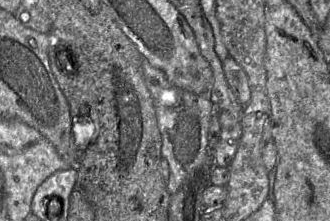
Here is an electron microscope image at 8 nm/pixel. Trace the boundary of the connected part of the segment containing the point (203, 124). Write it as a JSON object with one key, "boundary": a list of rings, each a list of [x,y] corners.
{"boundary":[[[142,59],[145,84],[152,96],[157,125],[161,135],[161,154],[169,165],[168,192],[176,193],[184,182],[211,156],[209,127],[215,107],[207,94],[195,94],[172,85],[163,71]]]}

